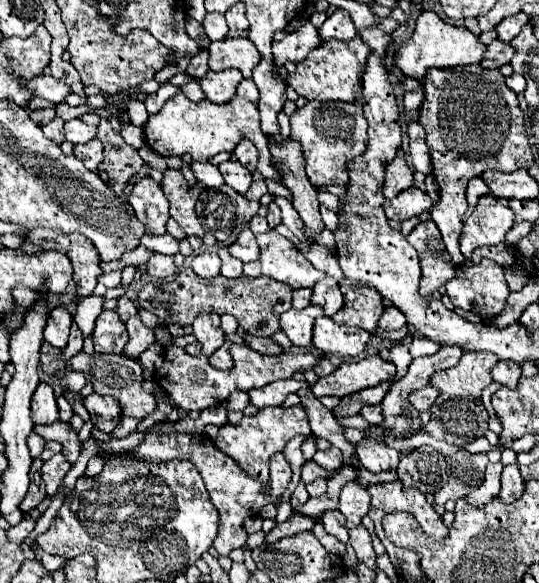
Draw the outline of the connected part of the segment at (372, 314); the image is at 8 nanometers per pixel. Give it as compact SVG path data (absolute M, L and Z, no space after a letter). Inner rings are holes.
M343 280L339 286L343 292L345 306L333 316L333 320L343 326L357 326L367 332L373 332L383 312L383 302L377 290L373 286L361 286L351 280Z

